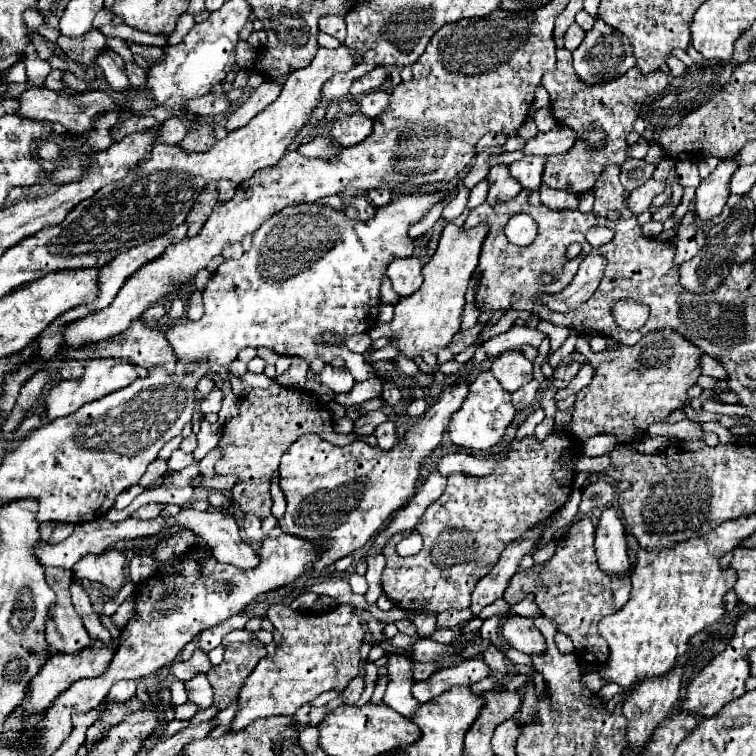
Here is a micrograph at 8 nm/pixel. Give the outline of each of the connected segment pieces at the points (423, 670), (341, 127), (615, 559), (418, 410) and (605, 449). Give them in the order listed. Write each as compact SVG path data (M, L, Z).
M414 662L412 667L413 679L415 681L426 680L437 670L438 670L437 662L428 663Z
M356 112L356 114L340 116L336 120L336 124L332 126L330 134L342 146L354 146L354 144L360 144L364 138L368 138L372 134L372 126L374 126L374 118L368 118L360 112Z
M614 506L604 508L598 520L596 554L602 570L610 574L620 574L630 568L626 530L620 518L620 510Z
M412 398L412 400L410 400L410 406L408 406L406 412L408 412L412 418L422 416L422 414L426 412L426 400L424 400L424 398Z
M598 434L583 442L583 453L589 457L601 456L610 453L613 450L613 445L620 444L614 436Z

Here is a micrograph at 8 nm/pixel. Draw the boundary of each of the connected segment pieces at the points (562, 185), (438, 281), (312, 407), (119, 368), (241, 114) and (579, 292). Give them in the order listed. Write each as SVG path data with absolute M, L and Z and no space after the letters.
M562 48L558 54L558 68L552 72L550 82L542 82L542 86L550 94L550 108L558 124L564 124L576 132L574 148L566 154L548 156L542 182L548 188L568 190L572 194L582 194L594 188L598 174L610 164L622 166L628 158L628 142L626 136L632 132L632 124L640 114L642 102L662 92L668 86L668 76L660 70L644 74L636 66L630 68L622 78L614 82L604 82L602 86L586 86L576 74L572 66L572 52Z
M446 224L442 230L442 238L438 242L438 250L432 256L432 260L422 268L424 282L418 292L412 296L400 298L398 304L394 304L394 318L388 324L376 324L368 334L370 336L384 336L390 338L390 346L394 346L400 354L414 358L422 356L424 352L438 354L438 350L446 348L452 340L452 336L460 330L460 316L464 310L464 294L468 288L468 282L472 278L472 272L478 266L480 246L486 236L488 226L476 226L472 230L458 228L454 224Z
M272 384L270 388L250 390L240 400L240 414L224 426L222 438L218 442L218 450L222 456L214 466L218 474L222 474L222 476L232 474L238 478L238 482L232 488L232 496L246 514L252 512L260 520L270 516L272 476L274 476L274 472L278 472L280 459L286 452L286 448L292 444L292 440L296 440L304 432L316 432L316 434L320 434L320 438L338 446L348 445L355 438L370 446L376 446L374 434L356 436L353 433L334 432L332 416L328 412L328 408L304 390L284 388L280 384Z
M96 358L96 360L88 360L84 362L86 372L82 378L78 380L64 380L60 384L56 384L48 396L46 396L46 410L48 410L48 418L56 420L60 416L68 416L72 412L76 412L82 404L98 400L110 392L116 392L128 384L132 384L138 378L138 366L134 366L132 362L122 362L120 358Z
M262 82L262 84L252 92L252 96L250 96L236 112L230 114L226 128L228 128L228 130L236 130L236 128L246 126L258 112L262 112L268 104L274 102L274 98L278 96L280 90L282 90L282 84Z
M584 258L578 268L576 278L562 292L542 294L540 300L546 302L546 306L556 312L574 310L594 294L594 290L598 288L598 284L602 280L604 268L606 268L604 258Z

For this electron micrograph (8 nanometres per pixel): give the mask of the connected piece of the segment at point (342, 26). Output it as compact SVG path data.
M336 16L320 18L320 30L324 34L330 34L330 36L338 38L340 42L344 42L344 38L346 38L346 22L342 18L336 18Z

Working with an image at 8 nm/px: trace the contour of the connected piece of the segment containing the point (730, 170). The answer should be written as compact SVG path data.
M722 160L716 166L716 170L700 182L700 186L696 188L696 210L694 210L698 222L706 224L722 212L730 194L728 180L736 170L738 170L738 164L730 160Z

